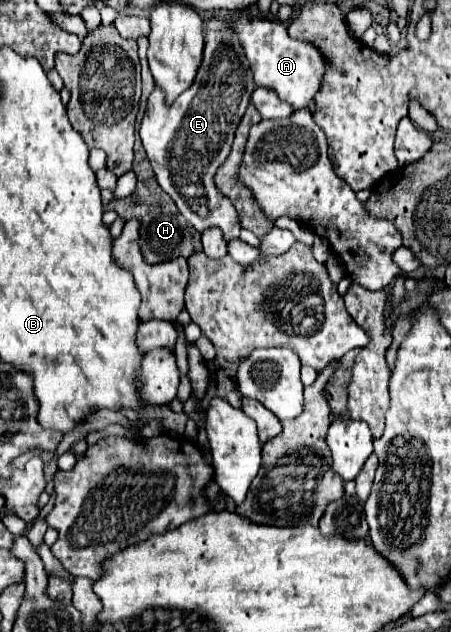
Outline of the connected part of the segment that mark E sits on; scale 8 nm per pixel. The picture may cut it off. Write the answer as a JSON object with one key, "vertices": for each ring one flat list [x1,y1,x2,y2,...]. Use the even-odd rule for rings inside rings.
{"vertices":[[217,18,205,24,203,64,197,72,195,84,183,92,175,104,167,106,159,88,151,92,139,136,153,172,157,172,159,186,175,200,179,212,197,232,215,226,229,242,239,238,239,218,229,198,215,190,213,176,219,164,229,156,235,128,249,106,255,82,251,80,251,70,247,68,247,60,243,60,243,52,239,52,239,44,223,34,223,30,225,26]]}

